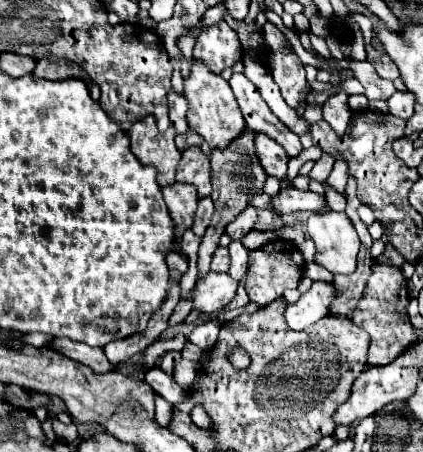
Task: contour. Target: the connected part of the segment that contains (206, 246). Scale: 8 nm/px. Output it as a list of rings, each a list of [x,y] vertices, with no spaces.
[[[243,129],[243,133],[239,137],[235,137],[227,149],[213,149],[211,151],[211,183],[213,183],[211,199],[215,203],[215,213],[213,213],[211,225],[207,227],[207,233],[203,235],[201,247],[199,247],[197,269],[199,269],[201,277],[205,273],[209,273],[211,255],[215,253],[215,249],[219,245],[219,237],[225,233],[225,227],[249,205],[249,201],[255,195],[263,193],[267,173],[265,173],[257,153],[255,153],[255,135],[257,133],[251,129]]]

